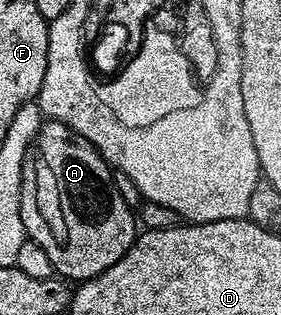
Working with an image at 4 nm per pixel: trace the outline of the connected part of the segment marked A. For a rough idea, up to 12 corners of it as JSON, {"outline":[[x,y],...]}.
{"outline":[[47,120],[22,170],[20,219],[59,278],[132,247],[115,170]]}

